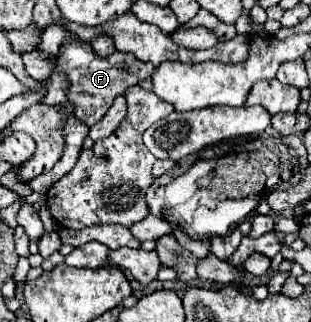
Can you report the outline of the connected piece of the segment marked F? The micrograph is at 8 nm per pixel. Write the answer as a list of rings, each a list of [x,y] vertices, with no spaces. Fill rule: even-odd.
[[[74,40],[74,42],[68,42],[62,46],[62,50],[58,54],[58,66],[54,72],[68,74],[68,78],[70,78],[68,100],[74,104],[74,114],[78,120],[92,126],[108,112],[108,108],[112,106],[116,96],[124,94],[126,88],[136,86],[140,80],[150,78],[154,72],[154,66],[144,64],[136,56],[124,54],[124,52],[114,52],[114,54],[102,58],[92,50],[92,46],[88,42]]]

